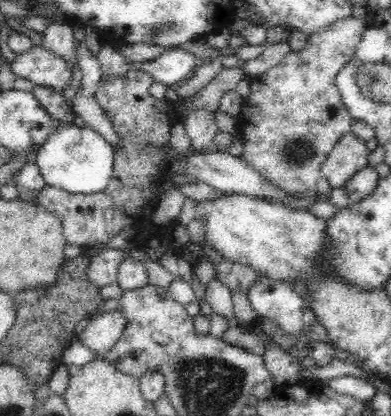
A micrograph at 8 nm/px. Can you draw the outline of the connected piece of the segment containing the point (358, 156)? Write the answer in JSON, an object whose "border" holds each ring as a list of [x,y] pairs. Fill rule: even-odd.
{"border":[[[351,131],[343,134],[323,161],[322,178],[329,182],[331,188],[343,188],[357,171],[368,167],[369,154],[366,143],[359,136]]]}

